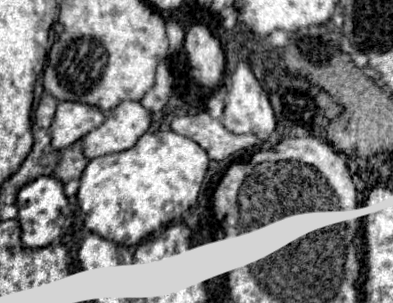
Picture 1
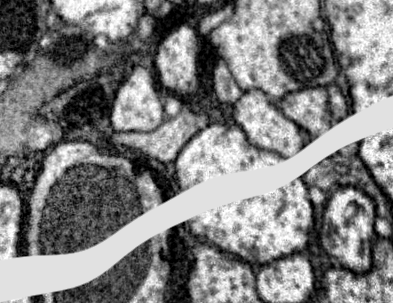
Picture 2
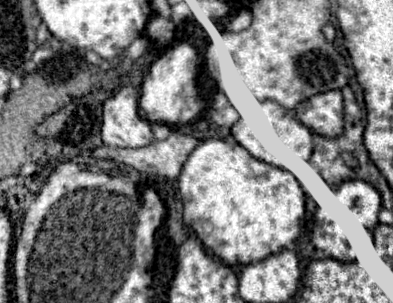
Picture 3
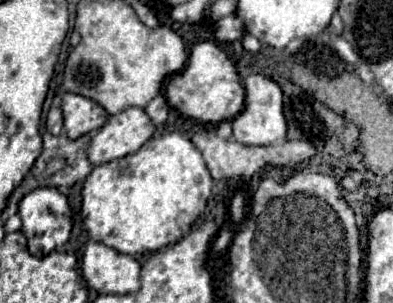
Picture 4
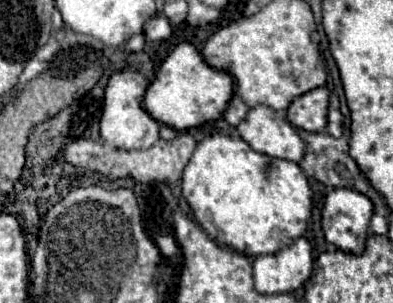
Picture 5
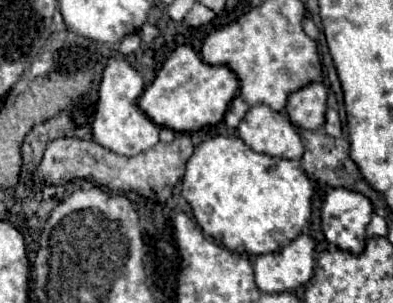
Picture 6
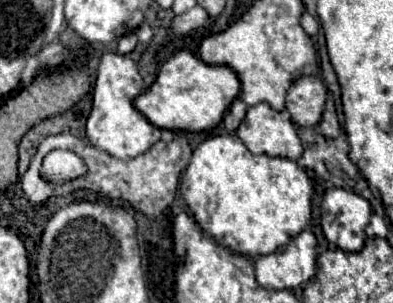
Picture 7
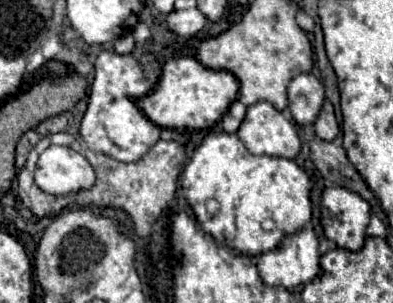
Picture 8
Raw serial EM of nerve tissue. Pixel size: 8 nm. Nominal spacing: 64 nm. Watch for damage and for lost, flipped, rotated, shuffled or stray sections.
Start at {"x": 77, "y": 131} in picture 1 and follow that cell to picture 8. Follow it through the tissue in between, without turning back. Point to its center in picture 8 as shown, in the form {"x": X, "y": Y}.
{"x": 305, "y": 95}

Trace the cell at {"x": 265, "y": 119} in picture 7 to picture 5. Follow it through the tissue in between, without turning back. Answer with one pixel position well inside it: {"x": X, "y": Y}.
{"x": 270, "y": 133}

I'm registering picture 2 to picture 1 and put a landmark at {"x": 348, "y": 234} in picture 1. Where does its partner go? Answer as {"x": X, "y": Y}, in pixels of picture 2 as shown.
{"x": 40, "y": 216}

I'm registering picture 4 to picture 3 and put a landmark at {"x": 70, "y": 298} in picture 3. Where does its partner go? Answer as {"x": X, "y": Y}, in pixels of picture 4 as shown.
{"x": 305, "y": 286}

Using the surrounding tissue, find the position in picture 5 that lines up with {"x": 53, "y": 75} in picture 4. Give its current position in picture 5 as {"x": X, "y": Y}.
{"x": 339, "y": 75}

